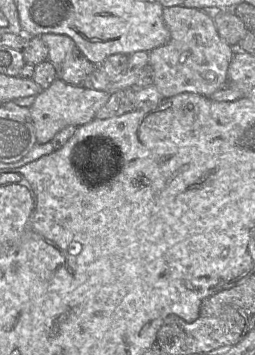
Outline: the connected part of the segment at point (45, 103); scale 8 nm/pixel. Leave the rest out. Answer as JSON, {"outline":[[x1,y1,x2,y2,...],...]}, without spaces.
{"outline":[[57,78,51,85,43,89,36,97,33,104,29,107,36,140,38,144,44,144,63,128,67,126,81,126,95,117,97,111,106,104,110,96,107,91,86,89,82,86,74,86]]}

